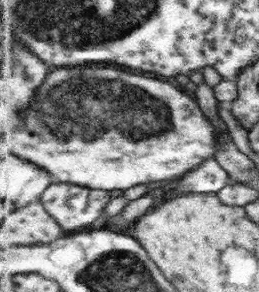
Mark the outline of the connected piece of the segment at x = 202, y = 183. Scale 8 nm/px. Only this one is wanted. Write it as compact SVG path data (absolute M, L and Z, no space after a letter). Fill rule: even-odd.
M214 159L207 160L200 168L193 170L183 176L180 182L175 183L172 188L174 194L183 193L211 193L216 194L226 185L231 184L231 176L222 165Z

